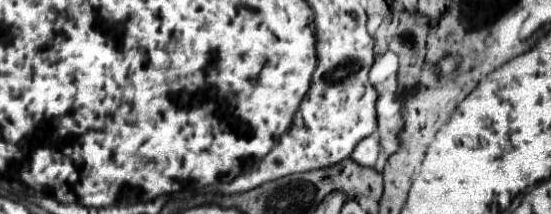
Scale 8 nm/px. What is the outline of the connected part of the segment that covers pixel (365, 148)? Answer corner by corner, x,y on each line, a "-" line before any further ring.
367,137
367,139
363,139
363,141
353,149
351,159
355,159
359,165
375,167
377,155
379,155
379,143
377,143
373,137

